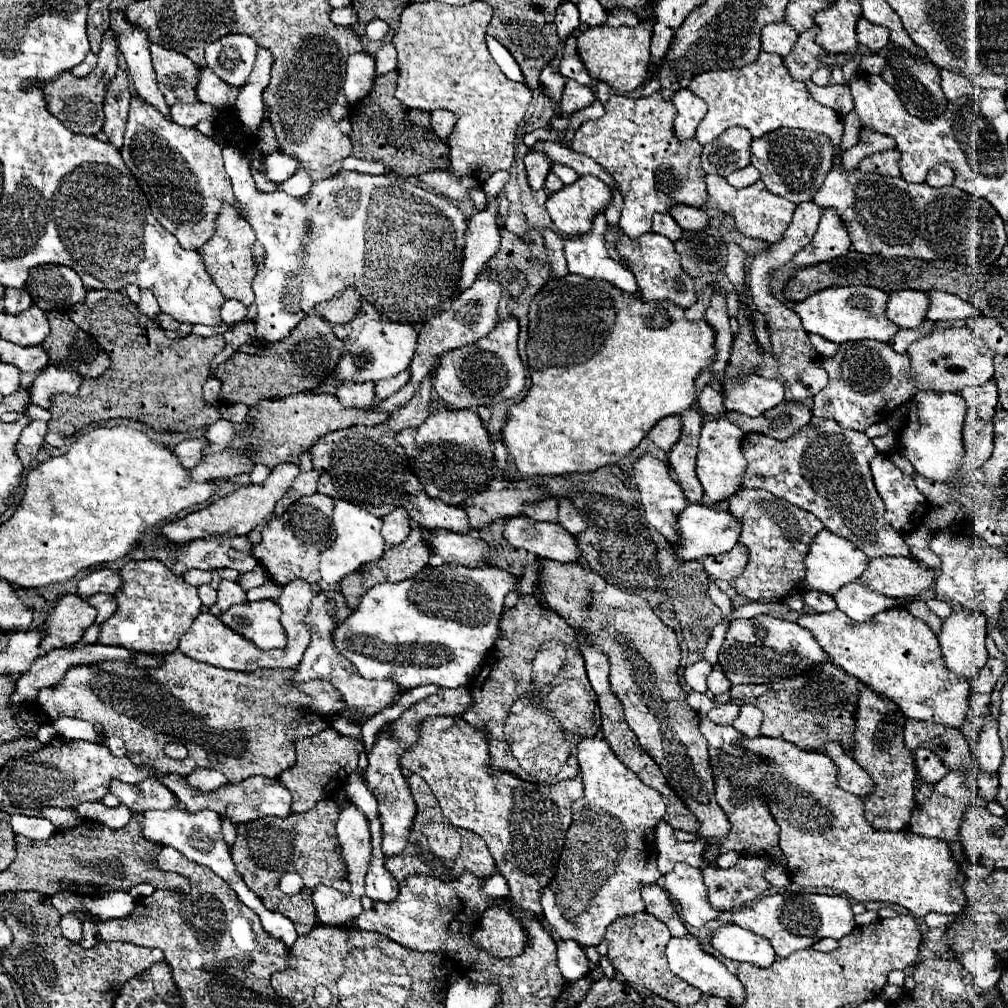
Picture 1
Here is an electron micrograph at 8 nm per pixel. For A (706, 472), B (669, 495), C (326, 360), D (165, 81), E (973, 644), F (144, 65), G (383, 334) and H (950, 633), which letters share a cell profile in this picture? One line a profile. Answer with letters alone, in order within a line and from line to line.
A
B
C
D
E H
F
G

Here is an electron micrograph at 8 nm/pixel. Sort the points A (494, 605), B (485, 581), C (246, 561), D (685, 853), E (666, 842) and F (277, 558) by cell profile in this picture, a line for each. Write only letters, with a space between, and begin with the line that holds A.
A B
C
D E
F

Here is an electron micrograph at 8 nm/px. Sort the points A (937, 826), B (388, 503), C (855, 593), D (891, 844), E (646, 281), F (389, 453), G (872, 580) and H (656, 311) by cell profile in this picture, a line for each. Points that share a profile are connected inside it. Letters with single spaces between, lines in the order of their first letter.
A
B F
C
D
E
G
H

